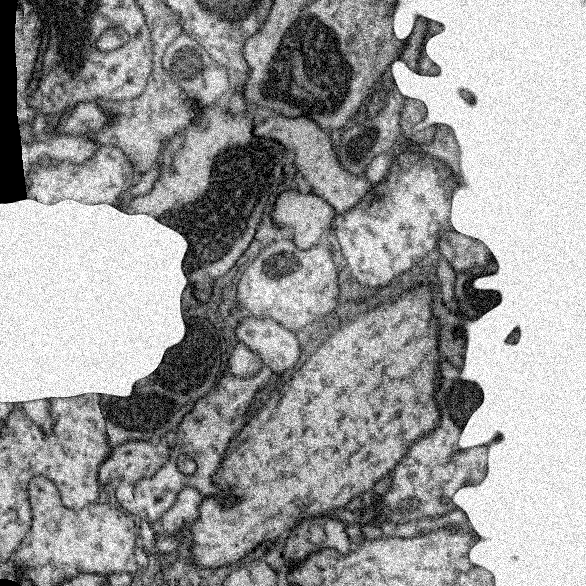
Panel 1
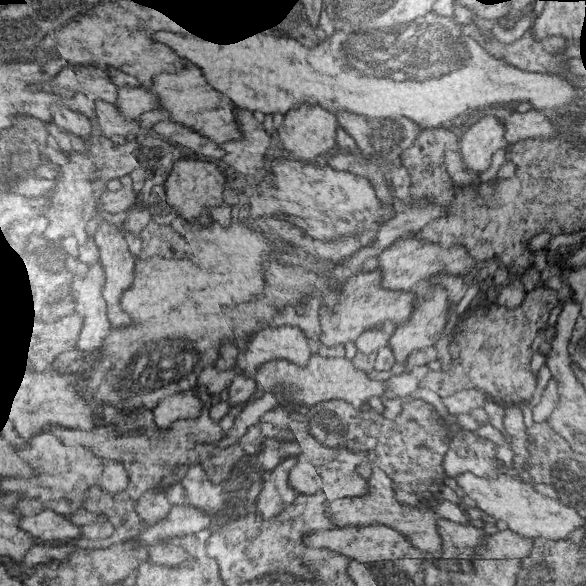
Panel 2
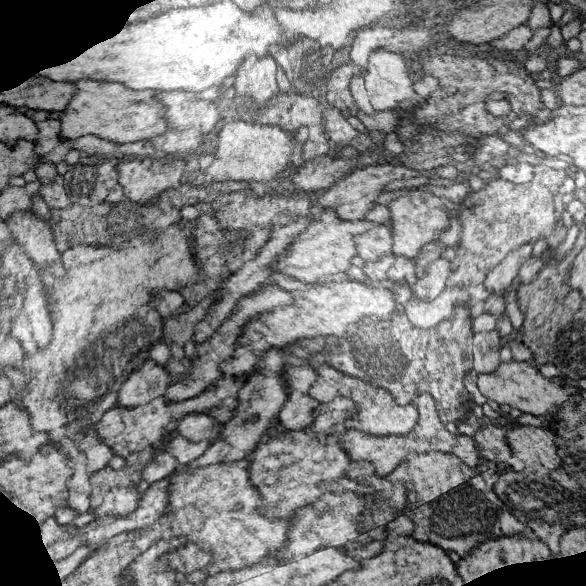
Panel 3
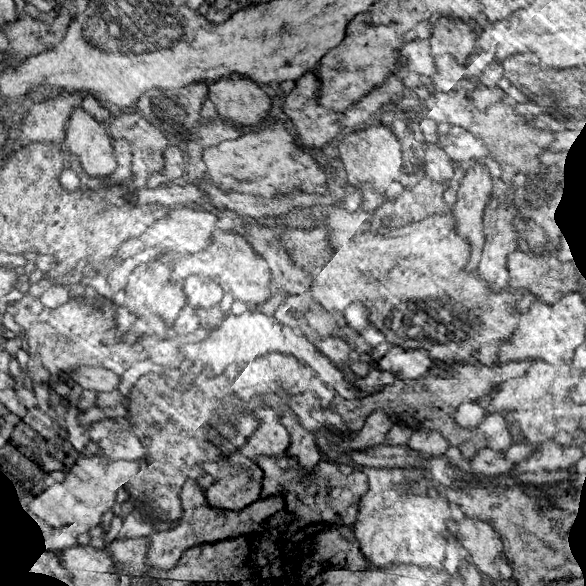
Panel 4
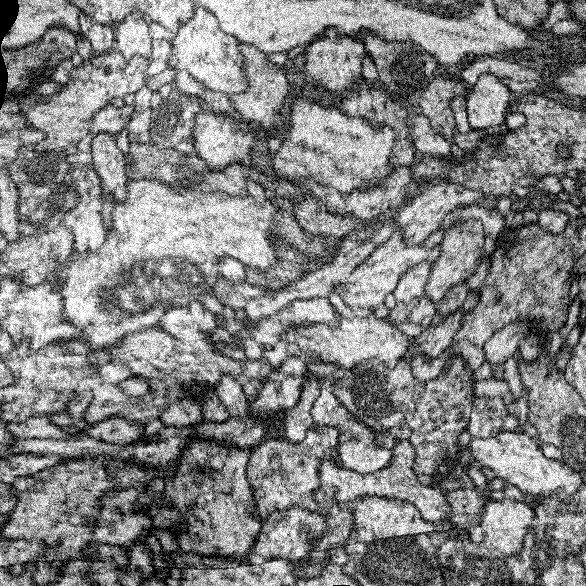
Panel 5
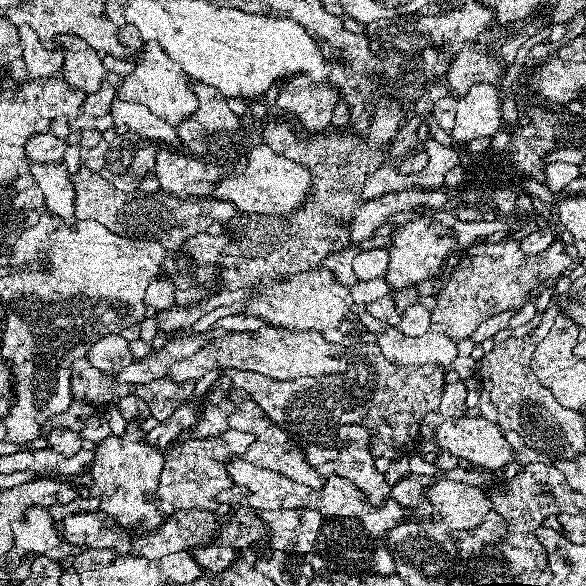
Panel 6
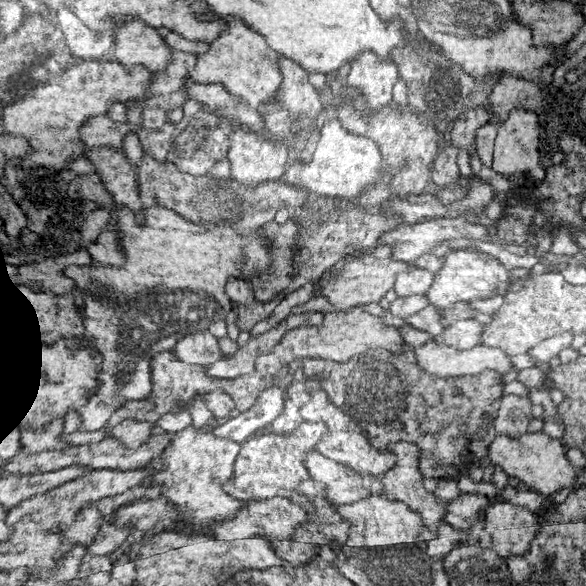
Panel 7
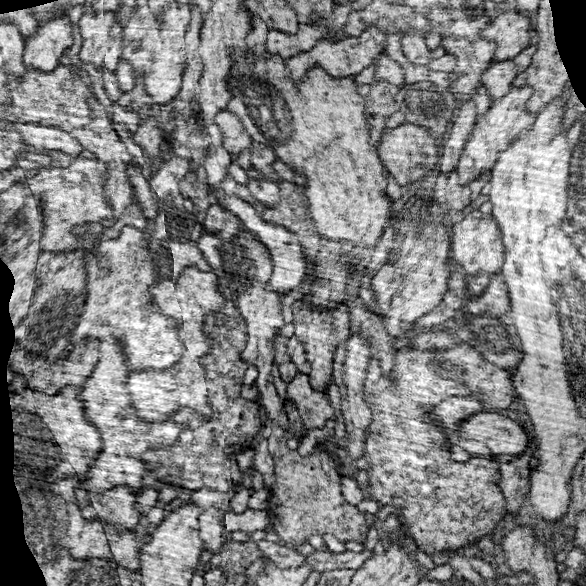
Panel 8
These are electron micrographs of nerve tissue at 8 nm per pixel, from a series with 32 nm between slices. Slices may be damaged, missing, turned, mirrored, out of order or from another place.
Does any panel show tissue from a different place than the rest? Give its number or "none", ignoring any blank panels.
1

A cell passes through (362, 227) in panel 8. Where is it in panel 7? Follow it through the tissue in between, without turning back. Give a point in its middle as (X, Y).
(179, 284)

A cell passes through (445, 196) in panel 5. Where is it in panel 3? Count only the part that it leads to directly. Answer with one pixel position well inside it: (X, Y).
(350, 197)

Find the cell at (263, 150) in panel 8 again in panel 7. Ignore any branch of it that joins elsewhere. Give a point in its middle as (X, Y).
(245, 318)

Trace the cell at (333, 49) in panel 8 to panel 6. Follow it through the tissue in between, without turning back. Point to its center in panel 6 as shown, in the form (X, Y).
(58, 189)

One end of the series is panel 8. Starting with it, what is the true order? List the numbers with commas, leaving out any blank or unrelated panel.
8, 2, 4, 5, 3, 7, 6

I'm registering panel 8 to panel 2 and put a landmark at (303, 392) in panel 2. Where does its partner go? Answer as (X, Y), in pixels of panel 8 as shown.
(246, 289)

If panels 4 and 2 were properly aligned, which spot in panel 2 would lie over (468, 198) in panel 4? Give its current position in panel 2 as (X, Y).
(116, 250)

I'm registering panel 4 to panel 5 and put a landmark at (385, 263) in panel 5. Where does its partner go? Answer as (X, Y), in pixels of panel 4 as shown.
(235, 256)

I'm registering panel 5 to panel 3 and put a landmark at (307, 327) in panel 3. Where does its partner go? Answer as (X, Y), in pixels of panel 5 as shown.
(328, 349)

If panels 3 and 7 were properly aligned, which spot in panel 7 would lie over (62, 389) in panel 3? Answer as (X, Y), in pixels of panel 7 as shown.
(130, 310)

